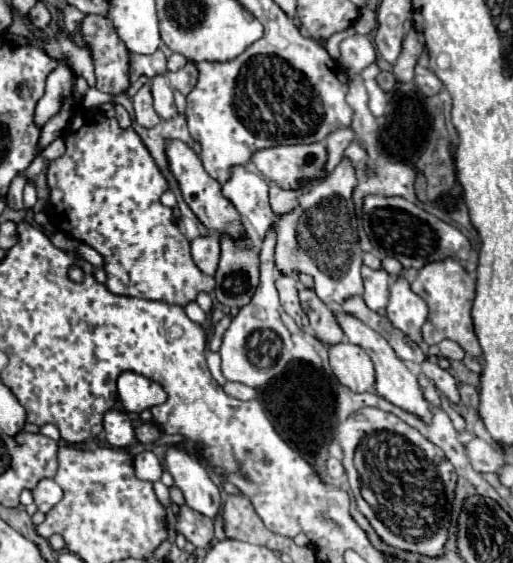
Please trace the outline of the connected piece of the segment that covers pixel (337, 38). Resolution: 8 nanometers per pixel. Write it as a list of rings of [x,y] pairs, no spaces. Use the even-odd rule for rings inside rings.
[[[347,28],[347,30],[343,30],[343,32],[337,32],[337,34],[333,34],[333,36],[327,40],[325,48],[327,48],[329,56],[333,56],[333,60],[337,60],[337,58],[339,58],[339,42],[341,42],[343,38],[351,36],[351,34],[355,34],[355,30],[353,30],[353,28]]]

